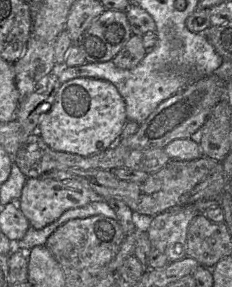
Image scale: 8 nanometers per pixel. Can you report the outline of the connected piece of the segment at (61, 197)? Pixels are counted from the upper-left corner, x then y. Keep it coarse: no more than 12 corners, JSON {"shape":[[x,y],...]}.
{"shape":[[27,178],[19,209],[40,230],[104,200],[77,180]]}

